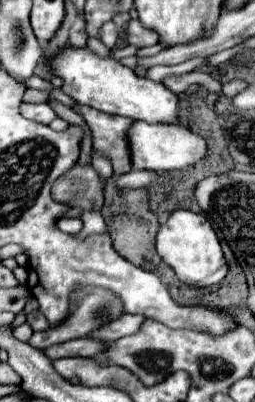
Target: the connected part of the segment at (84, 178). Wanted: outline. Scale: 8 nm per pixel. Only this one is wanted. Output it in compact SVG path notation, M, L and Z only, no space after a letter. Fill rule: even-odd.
M76 163L52 185L52 199L80 211L102 211L104 181L92 165Z

